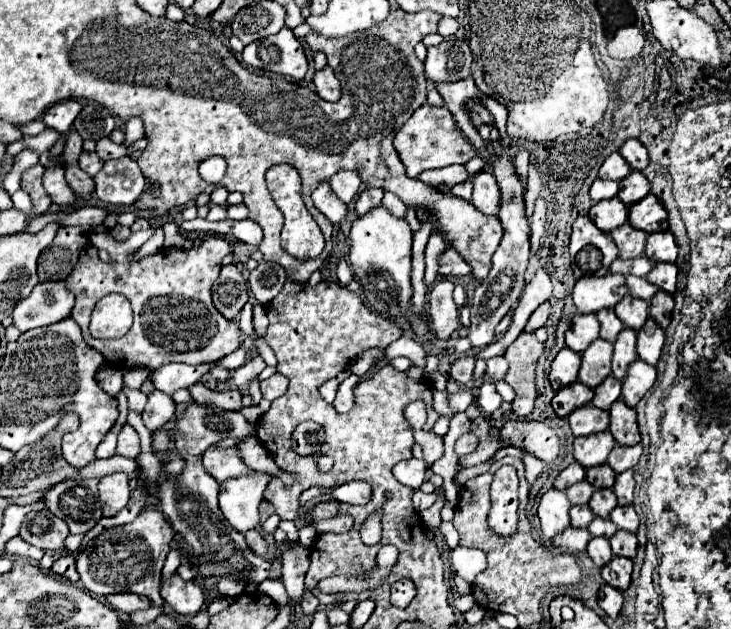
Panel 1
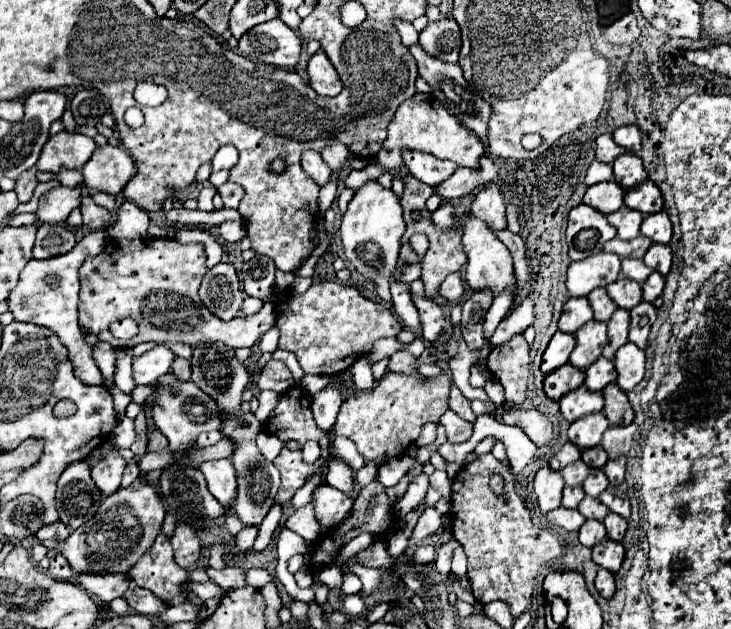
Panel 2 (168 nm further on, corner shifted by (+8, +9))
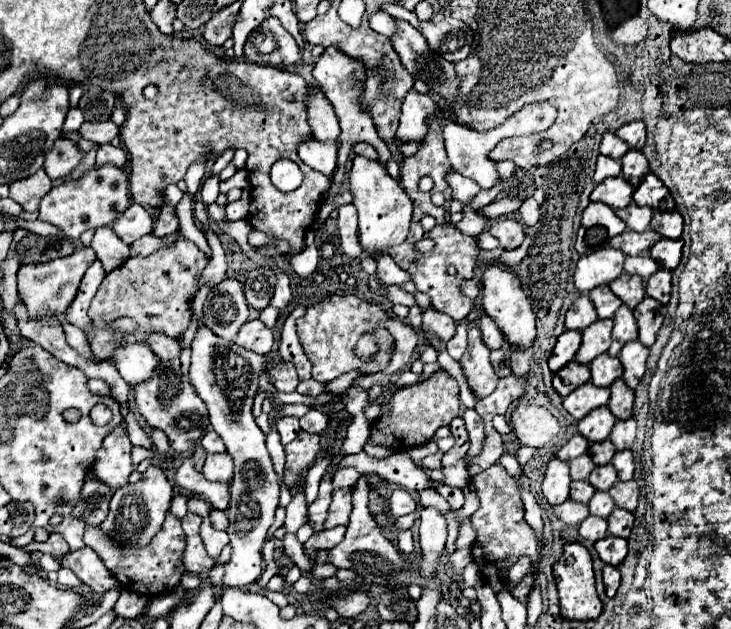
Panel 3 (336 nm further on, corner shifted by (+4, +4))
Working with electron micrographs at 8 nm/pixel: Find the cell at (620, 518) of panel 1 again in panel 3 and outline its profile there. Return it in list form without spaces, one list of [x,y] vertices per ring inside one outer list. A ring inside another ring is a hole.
[[[618,481],[616,485],[612,485],[612,489],[608,493],[616,501],[616,507],[624,507],[628,511],[636,509],[636,503],[638,503],[638,485],[636,485],[636,481],[628,481],[628,483]]]

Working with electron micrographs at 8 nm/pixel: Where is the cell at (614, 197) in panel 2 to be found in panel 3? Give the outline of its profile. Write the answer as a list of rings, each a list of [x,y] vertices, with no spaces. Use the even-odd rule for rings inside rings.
[[[608,177],[608,181],[602,181],[596,185],[590,199],[602,201],[612,209],[620,209],[632,203],[632,193],[634,193],[634,187],[628,185],[628,181],[624,181],[622,177]]]

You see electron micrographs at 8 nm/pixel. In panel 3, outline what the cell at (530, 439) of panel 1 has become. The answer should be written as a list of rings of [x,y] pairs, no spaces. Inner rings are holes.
[[[518,405],[512,411],[510,423],[514,427],[514,433],[522,445],[528,447],[544,447],[552,437],[558,435],[558,421],[556,417],[538,405]]]

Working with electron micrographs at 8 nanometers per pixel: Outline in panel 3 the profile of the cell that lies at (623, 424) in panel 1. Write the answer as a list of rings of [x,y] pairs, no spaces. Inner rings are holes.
[[[616,379],[610,385],[610,401],[608,407],[616,419],[628,419],[632,417],[632,405],[634,405],[634,391],[628,389],[628,385],[622,379]]]

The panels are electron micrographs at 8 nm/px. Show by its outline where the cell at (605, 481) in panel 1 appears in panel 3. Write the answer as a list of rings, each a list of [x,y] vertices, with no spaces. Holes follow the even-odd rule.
[[[600,441],[600,443],[590,443],[588,453],[592,455],[596,465],[608,465],[616,453],[616,447],[612,445],[612,441]]]

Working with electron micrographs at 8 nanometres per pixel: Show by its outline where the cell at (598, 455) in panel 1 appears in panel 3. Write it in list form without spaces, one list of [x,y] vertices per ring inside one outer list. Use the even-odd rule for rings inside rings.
[[[604,405],[600,409],[594,409],[588,417],[578,421],[578,431],[580,435],[584,435],[590,443],[596,441],[604,441],[608,439],[612,425],[616,423],[616,417],[610,413],[610,409]]]

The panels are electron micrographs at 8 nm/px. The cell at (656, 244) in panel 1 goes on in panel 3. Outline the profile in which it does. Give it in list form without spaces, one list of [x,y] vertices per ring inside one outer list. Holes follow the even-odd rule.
[[[656,211],[654,213],[654,219],[650,223],[650,227],[654,231],[658,231],[662,237],[668,237],[668,239],[676,239],[682,235],[682,215],[678,211]]]

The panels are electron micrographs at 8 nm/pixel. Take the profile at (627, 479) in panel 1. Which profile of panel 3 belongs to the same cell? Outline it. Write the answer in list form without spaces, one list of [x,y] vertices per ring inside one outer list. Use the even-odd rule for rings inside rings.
[[[630,449],[618,451],[612,457],[612,465],[616,467],[620,481],[630,481],[632,479],[632,475],[634,475],[634,459],[632,459],[632,451]]]

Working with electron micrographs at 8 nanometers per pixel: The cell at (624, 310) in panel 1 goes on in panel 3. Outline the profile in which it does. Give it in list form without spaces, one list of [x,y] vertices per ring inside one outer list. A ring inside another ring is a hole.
[[[622,273],[620,277],[616,277],[616,281],[610,283],[610,289],[624,301],[624,305],[628,305],[630,309],[634,309],[646,295],[644,291],[644,281],[636,275],[628,275]]]

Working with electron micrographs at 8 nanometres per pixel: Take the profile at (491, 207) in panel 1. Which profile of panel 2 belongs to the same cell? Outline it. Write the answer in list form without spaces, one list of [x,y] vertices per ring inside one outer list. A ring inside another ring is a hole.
[[[490,182],[476,192],[476,198],[472,202],[472,214],[484,220],[492,230],[506,228],[506,204],[498,184]]]

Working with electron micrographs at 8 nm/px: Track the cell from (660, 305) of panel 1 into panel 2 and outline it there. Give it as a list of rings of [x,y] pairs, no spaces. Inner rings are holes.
[[[654,272],[644,284],[642,284],[642,298],[656,308],[662,306],[662,290],[664,290],[664,276]]]

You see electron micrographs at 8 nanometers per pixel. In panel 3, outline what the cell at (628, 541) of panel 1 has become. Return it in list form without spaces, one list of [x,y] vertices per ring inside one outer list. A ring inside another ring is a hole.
[[[616,507],[610,515],[608,515],[608,533],[614,537],[628,537],[632,531],[632,523],[634,523],[634,515],[628,513],[626,509]]]

